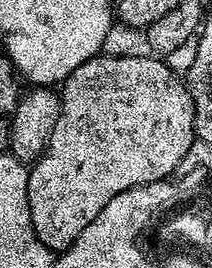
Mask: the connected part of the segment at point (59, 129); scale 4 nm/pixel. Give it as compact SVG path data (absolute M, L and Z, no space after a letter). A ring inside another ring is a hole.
M106 54L79 64L79 68L75 68L75 72L71 72L71 76L65 79L59 90L61 95L59 121L55 123L55 128L47 140L45 151L38 156L36 162L32 163L29 172L29 183L27 184L27 204L31 208L31 224L35 228L35 236L39 236L39 240L43 240L43 244L47 249L54 252L65 250L79 236L79 232L83 232L83 228L87 228L87 224L91 224L91 220L95 220L95 216L99 216L99 212L103 212L103 208L107 208L107 204L111 200L115 200L115 196L119 196L119 192L127 192L136 186L146 186L152 182L170 177L180 160L186 155L187 148L191 147L195 139L193 132L193 101L189 95L188 85L183 81L182 75L180 78L165 62L168 61L157 56L150 58L147 56L116 58L115 55Z

